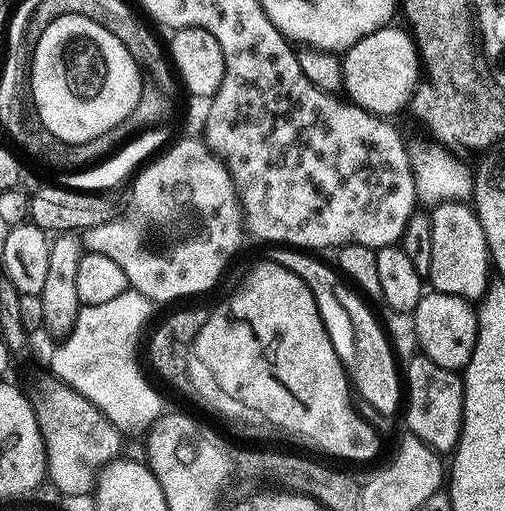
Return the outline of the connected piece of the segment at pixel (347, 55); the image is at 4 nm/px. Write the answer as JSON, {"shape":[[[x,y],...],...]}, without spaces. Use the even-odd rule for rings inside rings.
{"shape":[[[390,24],[363,36],[363,40],[344,51],[341,75],[352,105],[362,106],[374,116],[393,116],[389,114],[397,114],[412,103],[423,78],[423,61],[412,33],[405,28],[400,30],[397,24]]]}

